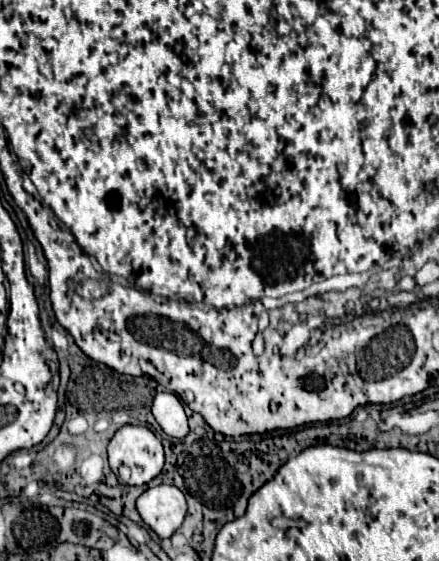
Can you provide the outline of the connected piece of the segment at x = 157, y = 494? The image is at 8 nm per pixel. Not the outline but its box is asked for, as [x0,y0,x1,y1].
[137,484,187,538]

